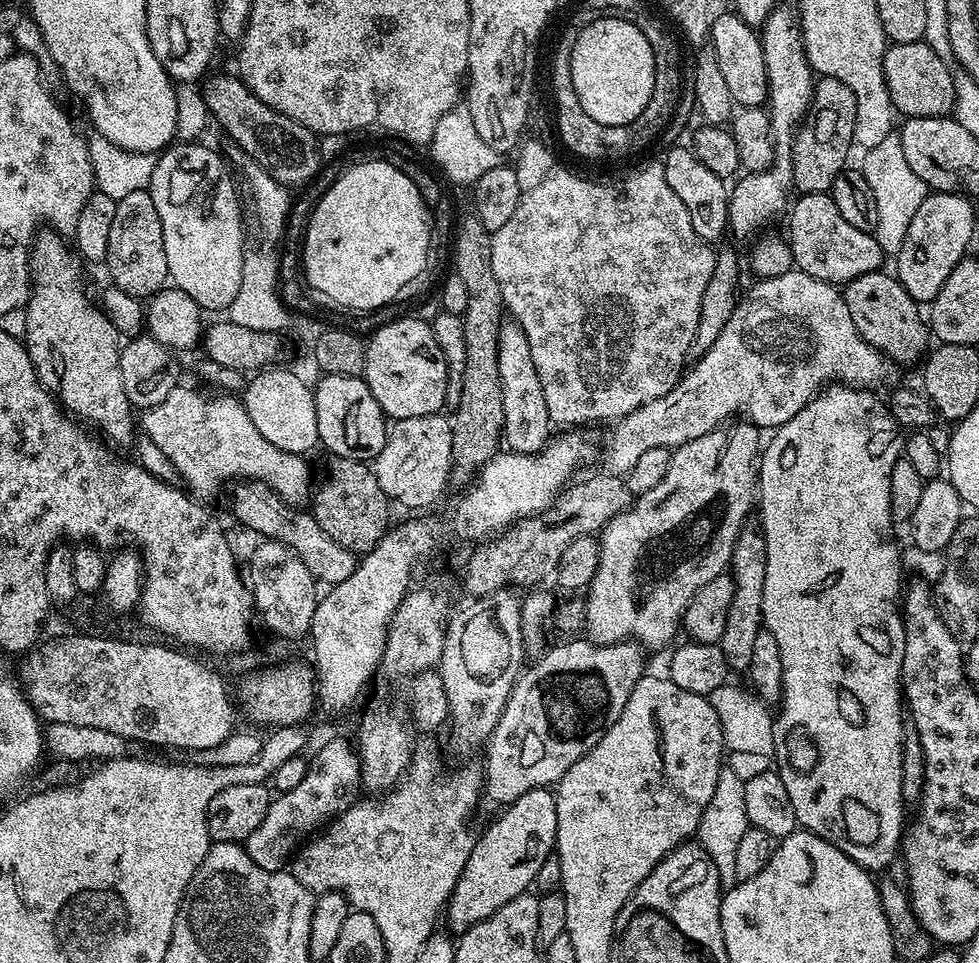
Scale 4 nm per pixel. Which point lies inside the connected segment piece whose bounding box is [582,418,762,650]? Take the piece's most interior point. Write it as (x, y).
(654, 557)

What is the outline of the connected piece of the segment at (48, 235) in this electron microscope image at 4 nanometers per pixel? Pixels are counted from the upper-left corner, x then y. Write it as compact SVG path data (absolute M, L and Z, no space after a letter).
M44 230L32 241L28 257L32 290L26 305L28 317L22 340L41 384L56 397L65 412L101 428L105 441L124 444L129 439L129 443L134 436L134 409L126 398L126 390L122 390L122 332L111 323L103 308L88 304L84 280L80 277L81 257L64 240L67 239L61 233Z

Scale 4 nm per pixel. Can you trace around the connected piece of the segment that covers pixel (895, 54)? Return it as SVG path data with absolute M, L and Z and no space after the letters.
M923 40L918 42L889 43L884 49L882 70L890 102L901 117L946 116L956 106L956 76L948 69L949 61L939 56Z

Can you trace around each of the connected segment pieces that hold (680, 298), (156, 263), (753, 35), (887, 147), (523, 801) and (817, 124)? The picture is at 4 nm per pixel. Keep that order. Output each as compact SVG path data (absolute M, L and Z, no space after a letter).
M526 140L519 145L514 161L520 191L518 206L510 222L505 222L502 230L492 233L490 266L494 270L494 278L498 278L507 315L518 326L522 326L526 342L530 344L530 355L534 357L534 366L538 366L538 378L542 378L546 410L550 410L553 425L584 426L580 424L596 424L599 420L615 422L635 408L665 396L670 389L676 387L677 379L685 367L684 359L689 359L694 334L698 330L702 293L706 291L706 282L710 282L710 274L714 274L716 252L709 241L698 238L694 225L690 223L690 213L686 211L686 206L682 206L682 198L678 198L678 194L670 190L670 182L666 182L663 163L644 164L621 180L603 184L600 180L587 180L586 177L571 172L566 165L559 164L555 154L546 145L539 144L536 140Z
M148 190L116 201L106 267L115 288L139 298L151 298L169 283L162 223Z
M728 10L715 17L710 24L710 47L718 58L722 78L730 89L733 105L740 108L758 108L768 103L766 58L757 29L748 25L735 11Z
M893 132L884 139L875 141L865 157L861 159L860 168L868 168L866 182L870 182L870 190L878 201L878 226L875 230L876 241L885 254L894 254L902 246L906 226L910 226L910 218L918 206L922 206L926 189L922 178L914 174L907 165L903 153L899 133Z
M531 788L522 798L518 798L513 804L507 805L504 812L484 833L476 836L476 844L470 850L470 858L458 878L458 882L452 891L452 897L446 905L446 920L452 923L451 931L459 934L467 930L471 924L482 922L490 918L506 902L525 895L535 885L538 870L546 862L546 858L553 855L556 847L556 827L558 826L558 814L556 813L556 797L548 788Z
M821 76L817 79L812 95L812 105L803 124L796 130L792 147L793 182L797 193L828 192L834 178L843 172L849 163L848 151L856 140L856 99L854 90L838 78Z

